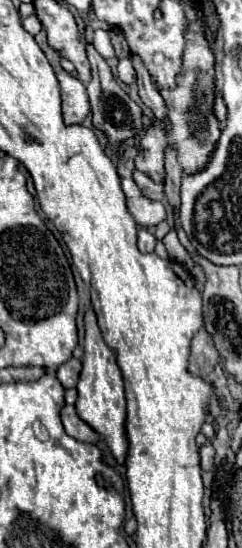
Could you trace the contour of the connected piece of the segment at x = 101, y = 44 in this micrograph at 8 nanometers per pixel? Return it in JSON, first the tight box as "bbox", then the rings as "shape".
{"bbox":[94,29,114,59],"shape":[[[96,29],[94,31],[94,47],[96,51],[104,57],[104,59],[112,59],[114,57],[114,47],[112,47],[112,41],[110,41],[110,33],[104,31],[104,29]]]}

